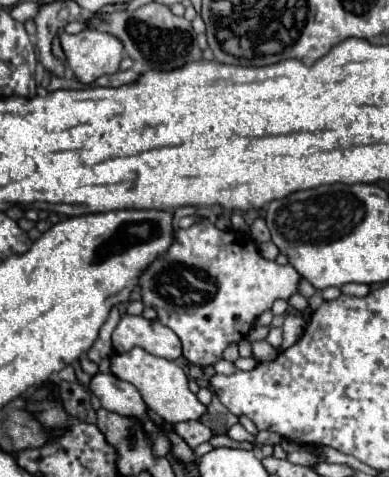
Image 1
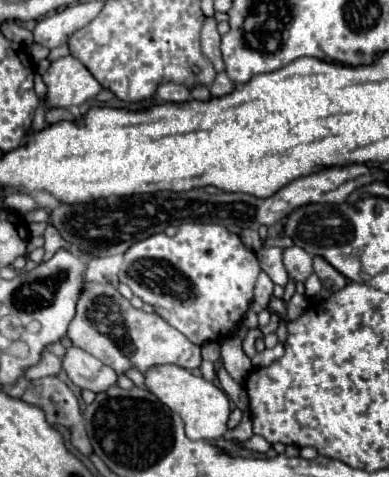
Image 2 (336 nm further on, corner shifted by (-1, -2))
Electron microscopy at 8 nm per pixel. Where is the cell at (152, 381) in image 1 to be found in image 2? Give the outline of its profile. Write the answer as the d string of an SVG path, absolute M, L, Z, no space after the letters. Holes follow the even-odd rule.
M158 366L146 372L146 388L184 420L186 436L190 440L216 440L228 430L230 402L214 382L208 382L202 376L198 378L190 370L178 366Z

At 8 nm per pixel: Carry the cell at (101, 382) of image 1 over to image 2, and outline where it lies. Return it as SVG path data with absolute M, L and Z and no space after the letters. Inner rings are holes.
M76 346L66 348L62 368L76 386L88 388L96 394L110 388L110 384L116 384L116 372L110 366L102 364L98 358Z

